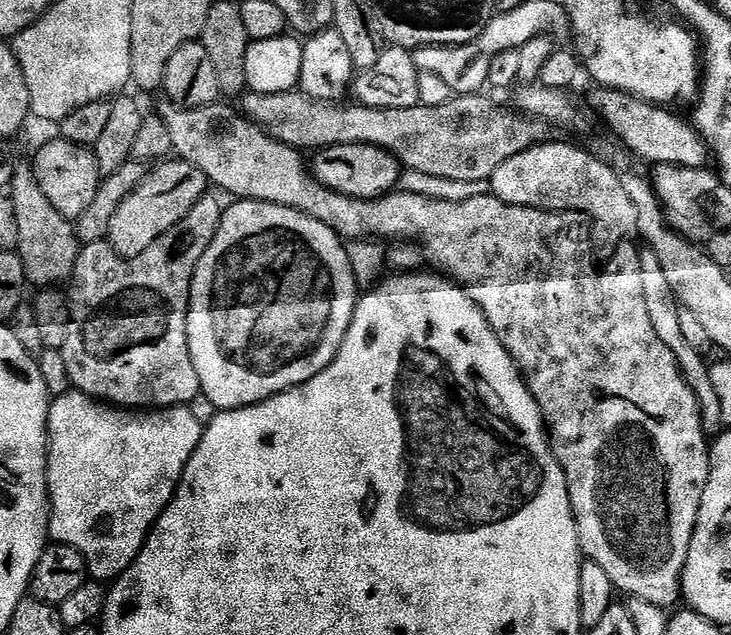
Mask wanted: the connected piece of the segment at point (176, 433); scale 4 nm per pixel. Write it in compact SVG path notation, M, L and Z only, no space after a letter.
M75 390L55 397L48 405L49 537L55 543L78 550L91 579L115 581L138 558L152 527L174 498L204 430L205 425L194 418L188 406L144 410L137 414Z

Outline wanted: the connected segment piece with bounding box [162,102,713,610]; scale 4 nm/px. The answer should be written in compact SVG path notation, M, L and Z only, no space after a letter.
M217 102L205 108L168 106L168 109L163 109L164 125L166 130L170 130L173 153L179 159L198 166L198 170L202 170L202 174L206 174L208 181L215 187L217 184L222 191L229 192L232 198L261 200L304 212L308 216L318 218L318 222L333 228L345 241L385 238L384 236L415 238L419 241L425 261L437 273L443 274L447 279L468 290L474 298L474 302L482 310L482 314L486 314L486 318L490 322L494 334L498 334L502 346L506 346L506 350L524 373L528 389L532 391L534 398L540 404L551 443L554 445L556 456L560 459L560 464L566 474L572 512L576 516L581 553L587 559L598 562L598 566L602 566L602 570L606 570L606 575L610 577L613 589L617 593L625 592L625 597L654 602L654 606L665 610L675 609L677 607L675 604L681 603L682 600L682 577L688 557L688 548L692 545L694 530L698 522L698 510L702 506L702 494L706 490L706 482L708 475L712 473L713 463L710 455L710 440L704 431L704 423L700 417L698 398L694 394L694 390L690 390L682 370L676 365L674 354L666 347L666 342L662 342L662 338L658 338L658 330L654 330L654 322L650 320L650 313L646 307L646 293L642 291L641 249L635 248L632 242L619 245L615 249L616 273L613 276L607 276L606 273L599 272L595 262L592 261L594 237L590 231L589 221L583 212L547 212L545 208L527 208L517 204L507 204L491 194L472 197L468 201L456 203L432 200L430 197L419 196L403 190L389 192L381 200L355 200L349 196L343 196L317 182L306 160L300 157L303 155L297 149L291 148L289 144L280 144L264 129L253 124L251 120L238 112L236 116L235 110L227 108L224 104L227 103Z

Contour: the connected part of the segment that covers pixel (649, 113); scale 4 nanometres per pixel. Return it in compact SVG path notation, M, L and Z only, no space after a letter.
M593 87L587 93L586 102L591 111L604 118L604 124L648 166L669 164L670 166L690 166L706 168L710 164L708 143L691 123L680 116L675 116L668 106L651 104L641 96L631 96L622 90Z

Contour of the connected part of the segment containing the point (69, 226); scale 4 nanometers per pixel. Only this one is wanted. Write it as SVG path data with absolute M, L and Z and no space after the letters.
M17 163L10 199L14 206L14 222L18 222L16 248L22 258L28 284L34 286L33 289L43 290L63 285L63 280L64 283L71 281L72 271L82 247L76 237L76 225L58 214L54 206L50 206L46 194L42 194L38 186L38 178L34 178L31 163Z

